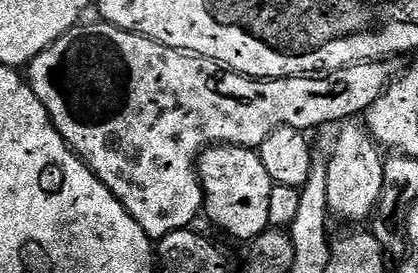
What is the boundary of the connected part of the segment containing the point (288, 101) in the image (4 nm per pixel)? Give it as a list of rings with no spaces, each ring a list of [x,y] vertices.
[[[98,22],[95,26],[78,26],[72,28],[67,34],[63,34],[47,50],[38,54],[27,66],[27,83],[33,89],[34,94],[43,102],[43,106],[53,128],[65,139],[66,144],[77,157],[89,167],[115,194],[118,202],[127,209],[143,226],[143,230],[149,235],[149,239],[159,242],[167,234],[172,232],[184,232],[190,227],[189,224],[196,216],[200,217],[203,212],[203,197],[201,194],[201,181],[197,178],[197,159],[200,158],[204,149],[210,146],[232,144],[234,148],[260,149],[270,134],[280,128],[294,128],[300,132],[308,133],[309,128],[321,128],[324,124],[340,125],[342,122],[352,121],[369,111],[369,107],[385,93],[394,79],[395,72],[389,69],[390,65],[385,62],[370,62],[368,64],[352,64],[346,68],[340,68],[338,72],[328,74],[314,74],[311,76],[292,76],[291,78],[279,78],[278,80],[253,80],[249,76],[240,76],[238,72],[226,70],[220,64],[214,64],[212,60],[204,56],[195,56],[188,52],[180,52],[174,48],[163,46],[154,40],[148,40],[137,32],[128,32],[117,28],[113,24]]]

